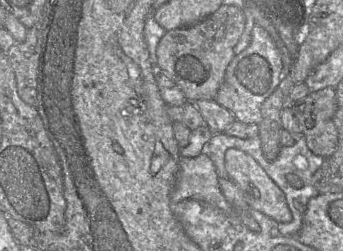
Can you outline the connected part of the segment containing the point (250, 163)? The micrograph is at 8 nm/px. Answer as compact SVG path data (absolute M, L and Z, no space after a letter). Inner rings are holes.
M229 148L225 153L225 169L252 209L277 222L292 220L285 194L252 156L237 148Z

